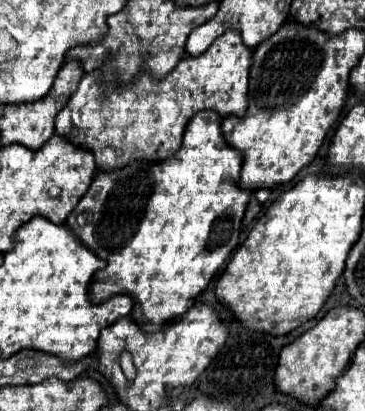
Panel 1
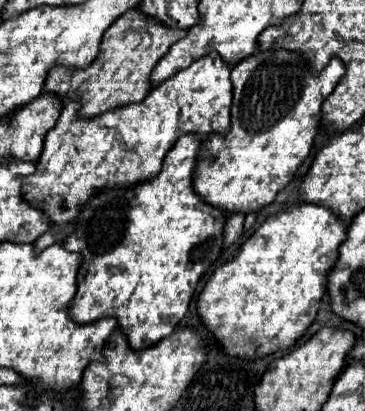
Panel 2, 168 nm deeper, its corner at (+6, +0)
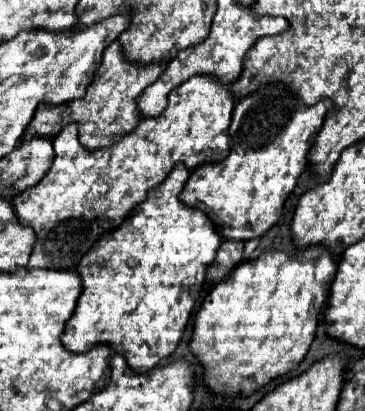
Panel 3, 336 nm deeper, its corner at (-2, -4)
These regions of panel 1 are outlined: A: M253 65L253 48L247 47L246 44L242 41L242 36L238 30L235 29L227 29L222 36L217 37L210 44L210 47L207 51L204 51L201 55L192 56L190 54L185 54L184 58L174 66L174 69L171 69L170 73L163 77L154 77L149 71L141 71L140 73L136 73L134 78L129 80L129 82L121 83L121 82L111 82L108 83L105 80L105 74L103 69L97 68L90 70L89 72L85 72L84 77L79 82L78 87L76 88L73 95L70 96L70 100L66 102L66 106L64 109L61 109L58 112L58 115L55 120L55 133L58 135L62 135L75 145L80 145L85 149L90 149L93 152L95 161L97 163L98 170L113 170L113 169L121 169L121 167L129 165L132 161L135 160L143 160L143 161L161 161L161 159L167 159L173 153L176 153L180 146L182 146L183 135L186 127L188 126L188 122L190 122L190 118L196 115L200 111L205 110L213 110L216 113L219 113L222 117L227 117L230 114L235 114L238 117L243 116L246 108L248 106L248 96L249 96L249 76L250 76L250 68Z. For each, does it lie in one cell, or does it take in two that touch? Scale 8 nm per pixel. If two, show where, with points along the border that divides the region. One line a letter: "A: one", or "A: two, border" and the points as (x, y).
A: one

